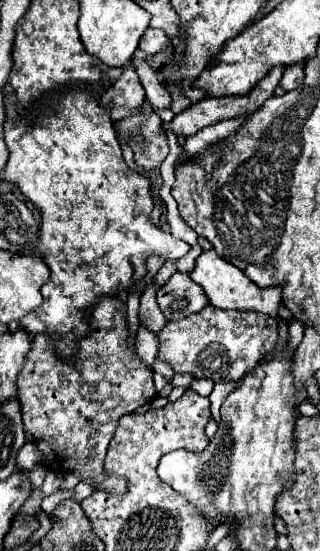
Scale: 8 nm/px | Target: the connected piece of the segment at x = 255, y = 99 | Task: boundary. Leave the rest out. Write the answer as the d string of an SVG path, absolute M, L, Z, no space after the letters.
M275 66L270 72L261 79L248 94L244 94L244 96L228 96L228 98L204 98L202 102L198 102L198 104L194 104L194 106L190 106L190 108L186 108L184 112L180 112L180 114L176 114L174 116L174 120L170 122L170 124L164 124L164 130L172 130L176 136L192 136L192 134L196 134L198 130L202 130L202 128L206 128L206 126L210 126L210 124L216 124L216 122L220 122L220 120L228 120L228 118L236 118L236 116L240 116L240 114L252 114L252 112L256 112L260 106L262 106L262 102L266 102L268 98L272 98L274 96L274 90L278 88L278 84L280 84L280 78L282 78L284 71L283 66Z

